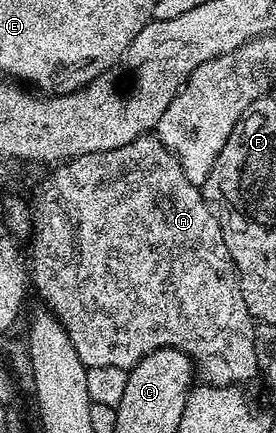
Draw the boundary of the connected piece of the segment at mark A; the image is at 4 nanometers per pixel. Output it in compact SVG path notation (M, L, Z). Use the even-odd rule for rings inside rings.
M152 133L138 134L131 144L123 144L119 148L111 148L107 152L95 152L87 156L71 158L62 162L49 174L49 179L41 186L37 194L37 207L32 207L33 258L31 254L31 286L44 305L63 324L67 336L71 336L71 344L75 344L75 352L79 352L79 360L83 360L86 368L130 368L142 362L151 352L156 350L178 350L193 359L196 373L202 383L211 386L240 387L241 382L249 382L258 377L257 357L255 356L255 336L257 326L247 308L247 300L243 300L241 278L237 274L235 264L231 260L231 252L227 252L223 223L208 202L204 193L183 172L177 157L161 143L160 138Z

